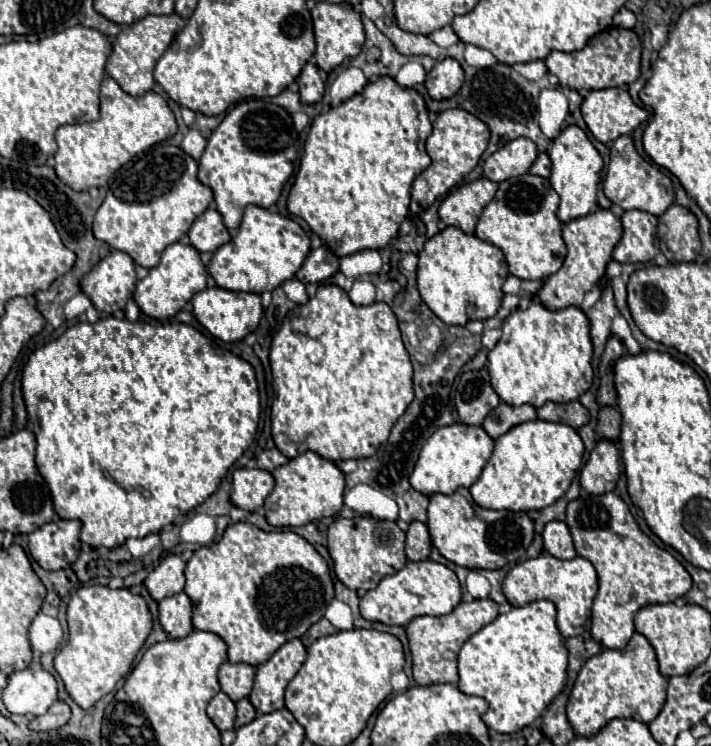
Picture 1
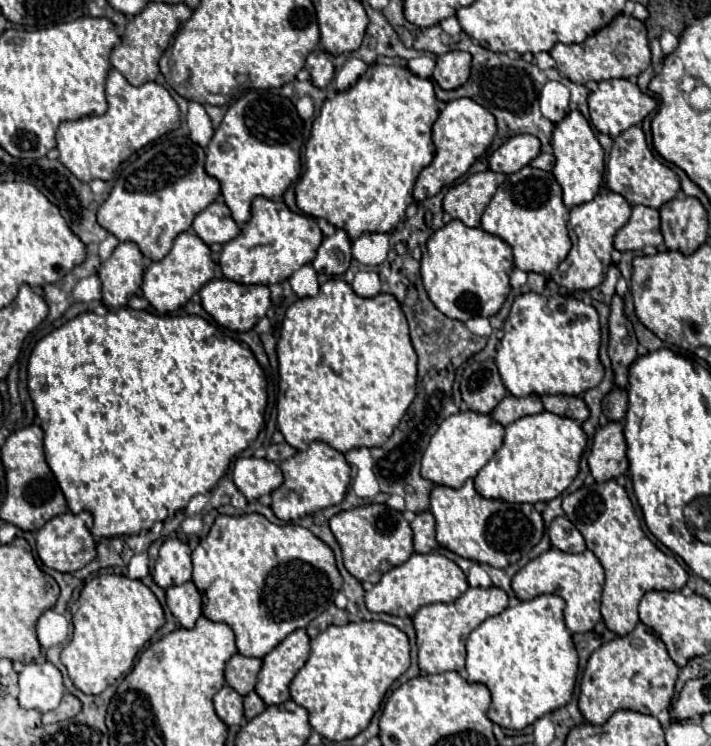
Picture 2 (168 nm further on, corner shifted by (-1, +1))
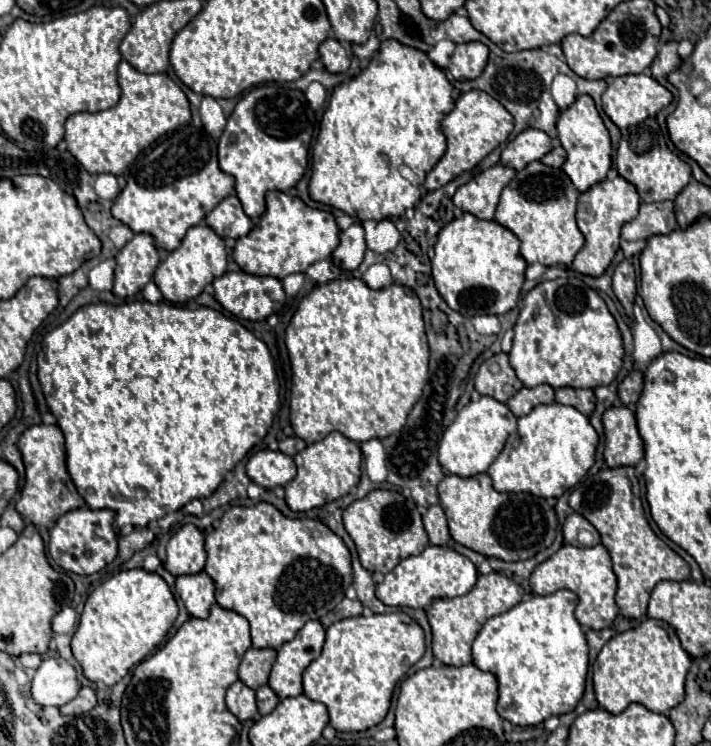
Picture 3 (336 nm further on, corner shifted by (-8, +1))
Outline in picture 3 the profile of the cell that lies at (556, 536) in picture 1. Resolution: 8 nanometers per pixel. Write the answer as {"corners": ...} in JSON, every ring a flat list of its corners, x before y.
{"corners":[[578,513,568,515,566,521,564,521,564,527,562,527,564,541,570,543,570,545,580,547,580,543,578,543,578,533,580,533,580,531,590,531,590,533,594,535,594,545,600,543,600,535,598,535,598,531,596,531,596,529,582,517,582,515,578,515]]}

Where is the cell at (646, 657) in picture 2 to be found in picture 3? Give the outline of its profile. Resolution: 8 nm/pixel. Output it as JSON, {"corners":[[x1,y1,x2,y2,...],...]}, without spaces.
{"corners":[[646,617,638,627,612,637,598,653,592,667,596,701,612,715,622,713,630,703,640,703,654,713,666,715,684,699,684,681,690,661,674,629,664,621]]}

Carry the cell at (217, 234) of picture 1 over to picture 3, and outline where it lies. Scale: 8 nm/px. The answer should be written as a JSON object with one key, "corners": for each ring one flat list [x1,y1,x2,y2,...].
{"corners":[[236,195,226,197,224,201,220,201,208,215,206,215,206,223,208,227,212,227,222,239,224,237,244,237,248,235,248,231,252,229,252,221,250,217,242,211,242,205,238,201]]}

